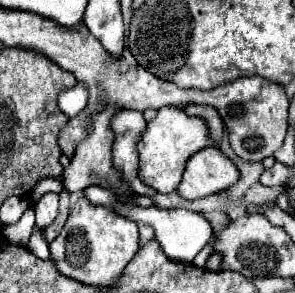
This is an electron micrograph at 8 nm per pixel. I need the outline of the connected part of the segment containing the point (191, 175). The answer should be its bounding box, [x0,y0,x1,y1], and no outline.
[177,146,239,200]

